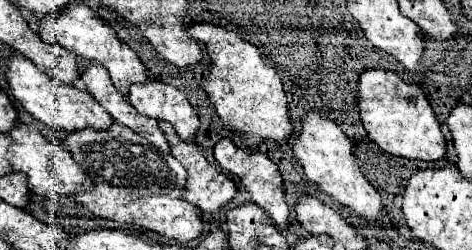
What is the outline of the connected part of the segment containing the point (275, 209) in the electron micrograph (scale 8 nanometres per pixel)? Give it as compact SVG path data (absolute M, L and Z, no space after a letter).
M220 139L216 145L214 145L214 159L218 161L218 165L226 171L230 171L232 175L238 175L242 179L242 185L246 187L246 191L252 195L252 201L256 205L260 205L266 215L272 219L272 223L278 227L278 229L284 229L288 225L288 215L290 215L290 209L286 205L286 199L284 199L284 187L282 187L282 177L280 177L280 171L276 167L274 161L270 161L264 153L244 153L242 149L238 149L232 139Z

